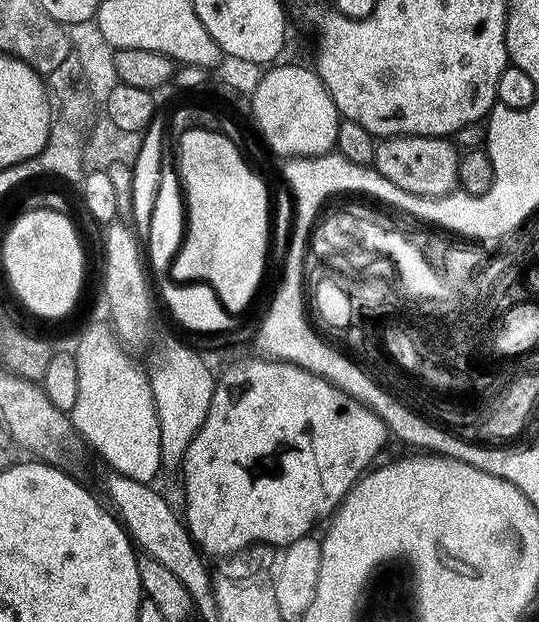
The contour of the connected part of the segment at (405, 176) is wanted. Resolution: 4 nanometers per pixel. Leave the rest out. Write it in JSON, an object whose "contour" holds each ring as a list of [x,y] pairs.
{"contour":[[[392,135],[383,137],[375,145],[374,168],[381,177],[393,181],[397,189],[405,189],[405,193],[420,195],[426,199],[440,199],[442,195],[449,195],[456,190],[459,182],[460,152],[450,138],[437,135]]]}

